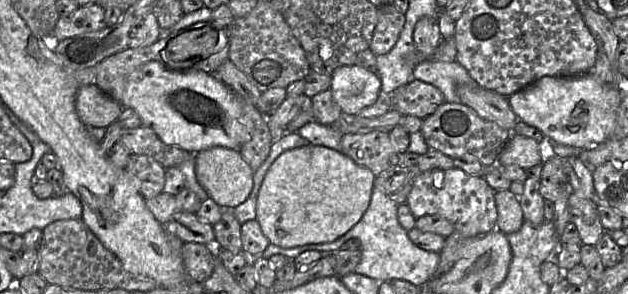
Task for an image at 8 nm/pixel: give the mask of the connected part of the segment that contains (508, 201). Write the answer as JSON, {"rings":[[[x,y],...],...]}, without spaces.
{"rings":[[[510,190],[496,191],[495,202],[498,213],[496,229],[505,234],[518,231],[525,221],[519,198]]]}

